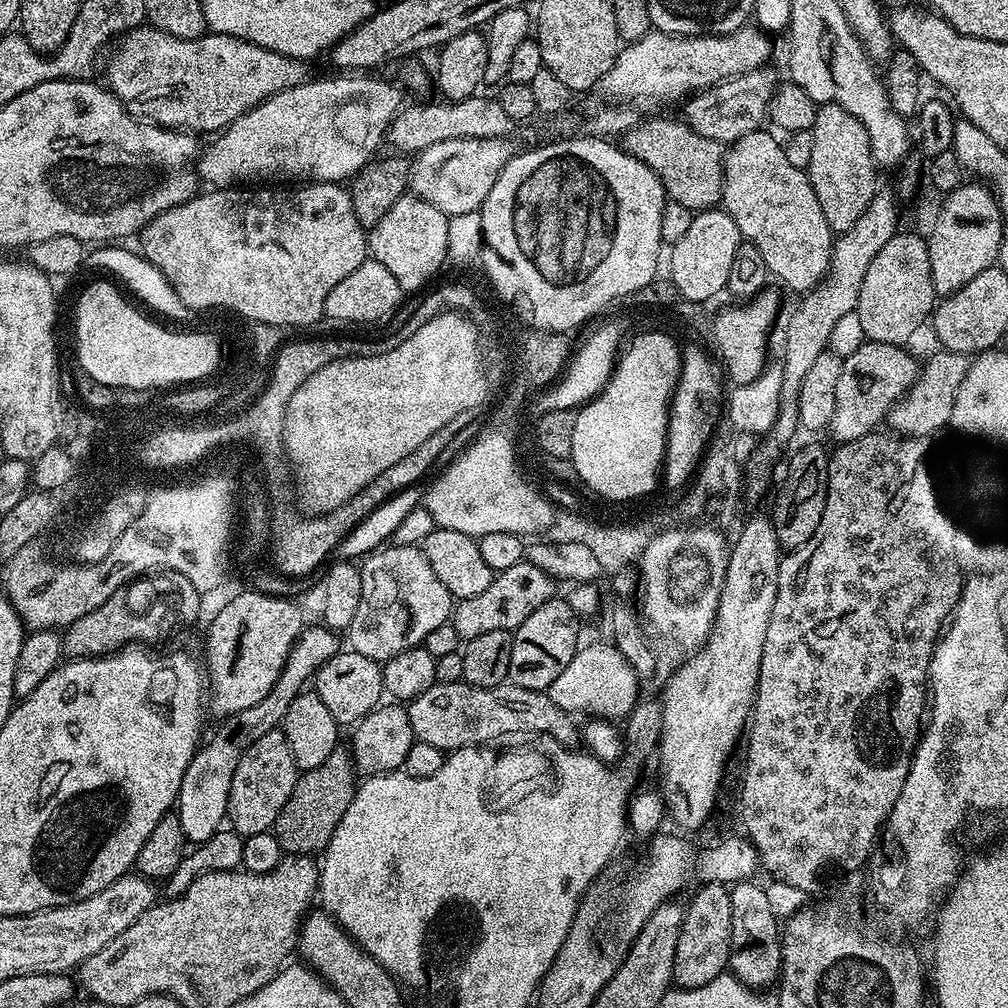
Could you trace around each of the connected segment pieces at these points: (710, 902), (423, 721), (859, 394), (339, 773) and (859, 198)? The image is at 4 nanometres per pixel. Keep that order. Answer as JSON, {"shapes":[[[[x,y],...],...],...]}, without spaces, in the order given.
{"shapes":[[[[708,882],[708,885],[697,894],[687,907],[684,925],[678,938],[678,946],[674,954],[674,970],[672,978],[677,989],[706,986],[714,978],[718,978],[729,967],[729,957],[733,952],[731,940],[731,894],[723,883]]],[[[463,680],[457,682],[437,682],[429,687],[422,695],[413,699],[407,707],[408,717],[411,720],[412,733],[416,740],[438,746],[445,752],[453,752],[459,748],[477,747],[490,744],[500,736],[508,734],[530,734],[542,732],[552,736],[557,745],[574,748],[580,742],[580,730],[569,713],[556,706],[550,700],[547,691],[532,691],[526,687],[519,687],[514,683],[505,682],[498,687],[478,688]]],[[[868,340],[860,344],[854,354],[843,357],[838,391],[834,394],[834,412],[827,426],[833,441],[857,440],[881,427],[879,424],[887,417],[889,409],[900,397],[908,394],[920,374],[921,361],[916,361],[908,350],[899,344]]],[[[338,746],[322,762],[322,766],[301,771],[296,777],[296,785],[291,798],[282,806],[274,831],[282,850],[289,856],[312,856],[323,853],[328,847],[338,822],[346,814],[358,787],[358,773],[352,763],[352,754],[347,747]]],[[[822,104],[810,129],[812,149],[808,152],[806,171],[810,186],[818,198],[822,213],[833,233],[845,232],[861,217],[877,195],[878,165],[872,157],[870,134],[854,114],[837,104]]]]}

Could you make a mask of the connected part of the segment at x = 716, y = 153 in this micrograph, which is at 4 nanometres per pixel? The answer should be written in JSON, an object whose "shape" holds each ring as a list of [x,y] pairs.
{"shape":[[[641,119],[622,137],[622,147],[629,156],[638,158],[660,179],[665,197],[671,203],[681,204],[693,210],[714,208],[721,203],[724,190],[724,153],[725,145],[714,138],[702,138],[702,134],[693,131],[688,124],[676,120]]]}

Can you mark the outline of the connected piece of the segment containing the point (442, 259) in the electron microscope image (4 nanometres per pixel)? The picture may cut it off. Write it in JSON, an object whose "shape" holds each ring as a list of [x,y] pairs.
{"shape":[[[405,194],[398,202],[394,202],[394,206],[390,206],[390,210],[386,210],[386,215],[380,219],[378,226],[374,226],[367,233],[366,239],[371,259],[382,262],[382,266],[386,266],[390,274],[394,274],[401,293],[408,294],[408,292],[418,291],[423,284],[430,283],[439,274],[440,267],[446,264],[448,260],[448,219],[445,212],[438,210],[438,206],[426,202],[421,196]]]}

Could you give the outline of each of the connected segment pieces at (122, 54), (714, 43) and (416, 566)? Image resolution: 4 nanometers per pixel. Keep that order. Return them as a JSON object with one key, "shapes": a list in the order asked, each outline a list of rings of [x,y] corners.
{"shapes":[[[[141,26],[125,32],[115,48],[116,53],[108,64],[106,84],[120,99],[124,109],[133,116],[159,124],[162,128],[183,130],[189,134],[219,133],[244,112],[256,108],[268,97],[282,90],[290,90],[305,83],[310,76],[309,65],[305,61],[278,54],[274,50],[266,50],[262,46],[250,43],[249,40],[239,40],[233,36],[205,34],[196,40],[187,40],[174,38],[151,26]]],[[[745,26],[725,36],[672,36],[669,32],[653,30],[621,47],[620,53],[616,55],[614,66],[610,66],[607,74],[600,79],[598,88],[599,91],[604,91],[612,102],[676,100],[679,96],[687,97],[689,94],[711,88],[721,80],[732,80],[735,76],[765,67],[772,56],[772,44],[767,39],[771,40],[756,26]]],[[[384,546],[372,552],[363,563],[362,598],[354,622],[346,630],[346,644],[351,651],[383,662],[402,650],[423,645],[430,630],[449,623],[454,597],[438,582],[438,574],[430,570],[430,562],[426,562],[419,547]]]]}

